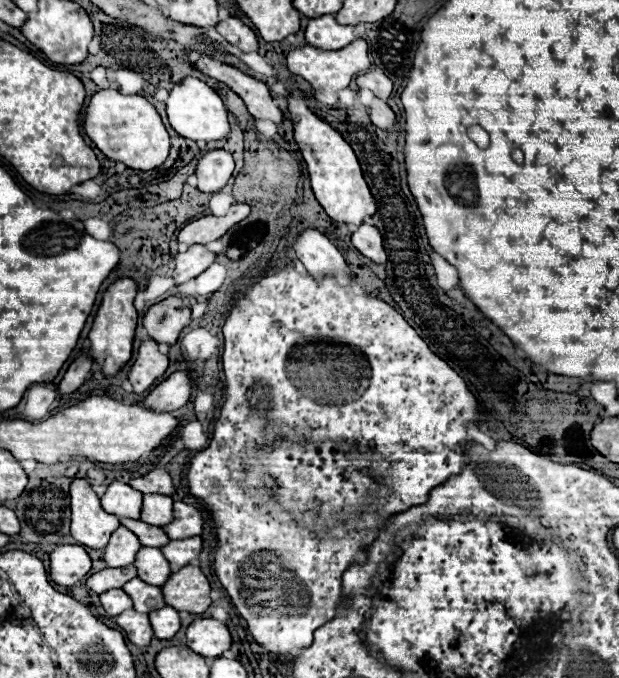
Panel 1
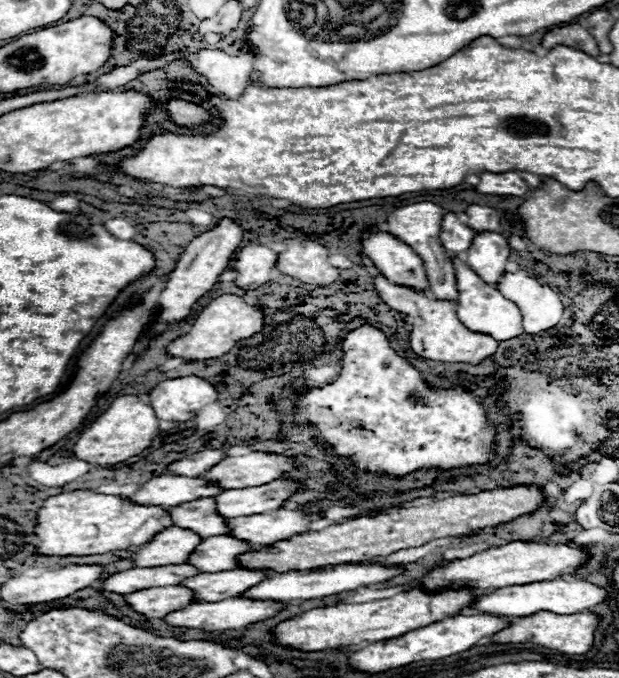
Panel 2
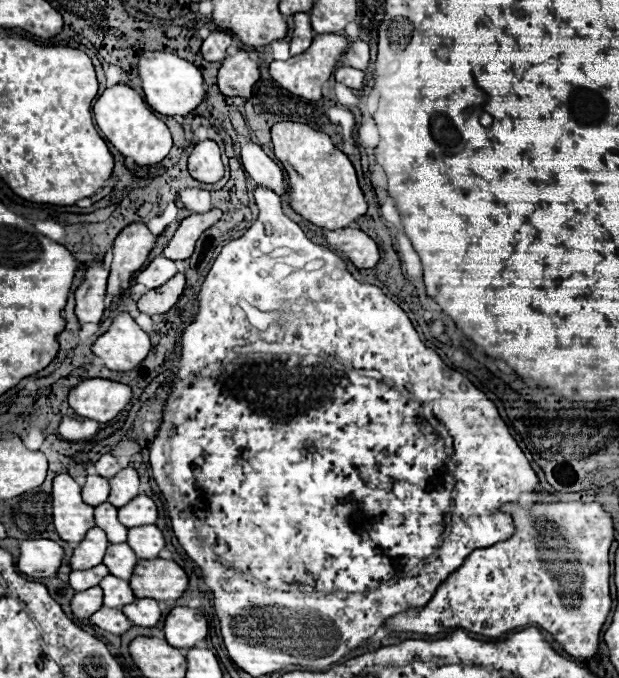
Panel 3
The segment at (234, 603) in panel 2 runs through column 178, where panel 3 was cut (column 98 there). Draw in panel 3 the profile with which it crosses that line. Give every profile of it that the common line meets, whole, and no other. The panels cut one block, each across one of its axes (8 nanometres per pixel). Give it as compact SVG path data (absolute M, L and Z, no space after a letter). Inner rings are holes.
M102 606L98 612L94 612L90 616L90 620L98 628L112 632L112 634L118 634L118 636L124 634L126 630L130 630L130 626L132 626L132 622L118 608L106 608L106 606Z

